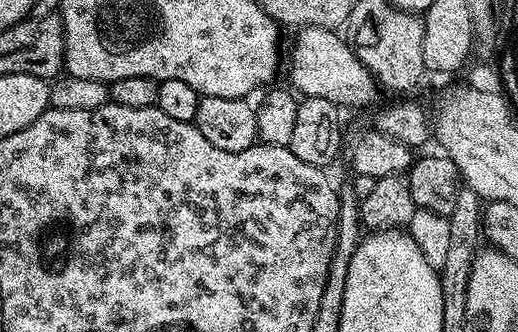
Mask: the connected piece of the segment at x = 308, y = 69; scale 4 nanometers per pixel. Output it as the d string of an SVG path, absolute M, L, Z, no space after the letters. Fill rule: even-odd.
M307 24L296 34L299 35L291 46L292 84L290 85L303 98L329 100L334 106L340 108L359 106L370 98L371 86L373 87L371 74L365 68L365 64L361 64L354 49L344 39L343 43L338 38L335 30Z

